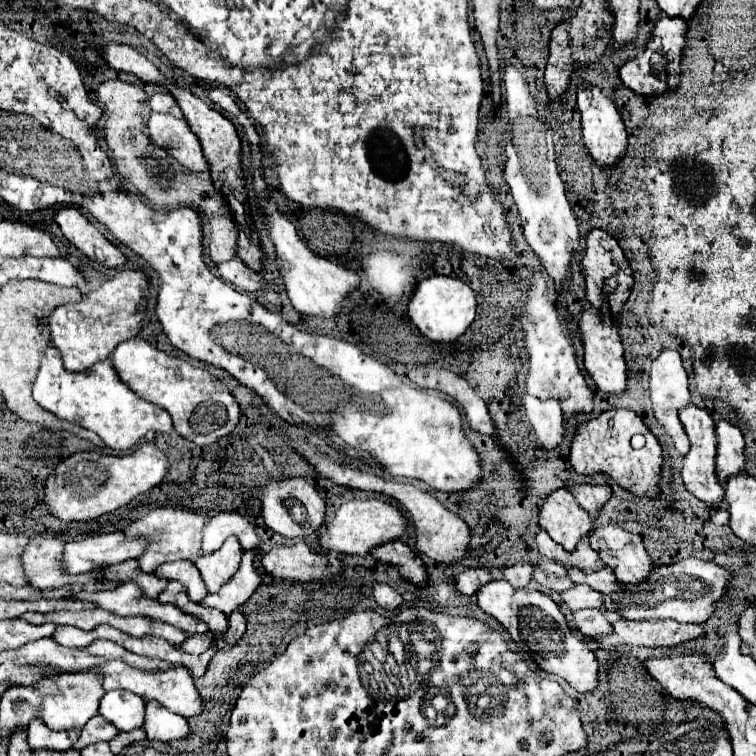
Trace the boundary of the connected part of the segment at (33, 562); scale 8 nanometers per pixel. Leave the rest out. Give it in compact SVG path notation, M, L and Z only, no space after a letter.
M32 537L30 545L24 551L24 571L28 577L28 583L38 589L56 589L70 583L90 583L100 581L100 569L94 567L92 573L82 575L68 575L62 573L62 539L46 539L46 537Z

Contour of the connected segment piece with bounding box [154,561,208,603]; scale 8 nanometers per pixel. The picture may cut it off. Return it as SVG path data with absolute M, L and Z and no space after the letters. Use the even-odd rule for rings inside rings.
M192 561L162 563L154 573L158 577L166 577L166 579L184 583L184 587L188 591L188 597L192 601L196 601L196 603L200 603L208 595L208 589L206 589L206 585L202 581L202 575L198 573L198 567Z

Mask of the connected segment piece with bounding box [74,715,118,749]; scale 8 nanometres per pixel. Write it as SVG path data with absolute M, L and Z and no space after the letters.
M96 715L82 727L82 735L74 743L74 749L84 749L86 745L92 745L96 741L110 741L114 739L114 735L118 735L118 729L110 725L102 715Z

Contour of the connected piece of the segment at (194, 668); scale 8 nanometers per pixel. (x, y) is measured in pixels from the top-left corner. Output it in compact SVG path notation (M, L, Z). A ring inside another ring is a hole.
M176 649L176 653L178 653L178 659L176 659L178 665L184 665L192 675L204 675L204 671L206 671L206 667L208 667L208 663L216 651L208 649L206 653L202 653L198 657L190 655L190 653L182 653L180 649Z

